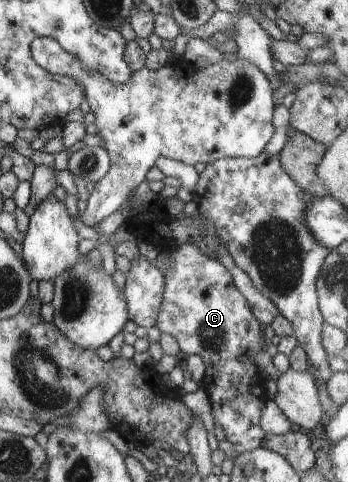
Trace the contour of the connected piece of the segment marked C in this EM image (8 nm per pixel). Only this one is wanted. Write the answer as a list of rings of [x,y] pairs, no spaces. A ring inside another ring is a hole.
[[[177,243],[176,247],[165,255],[169,263],[163,287],[162,307],[157,315],[157,328],[169,333],[177,340],[181,352],[199,355],[205,362],[205,375],[202,386],[211,402],[211,415],[215,423],[223,429],[225,438],[232,443],[238,454],[262,446],[265,433],[260,427],[261,411],[267,401],[266,379],[260,376],[255,363],[255,355],[265,349],[263,326],[257,321],[245,297],[233,283],[233,275],[216,257],[209,257],[197,249],[193,243]]]

